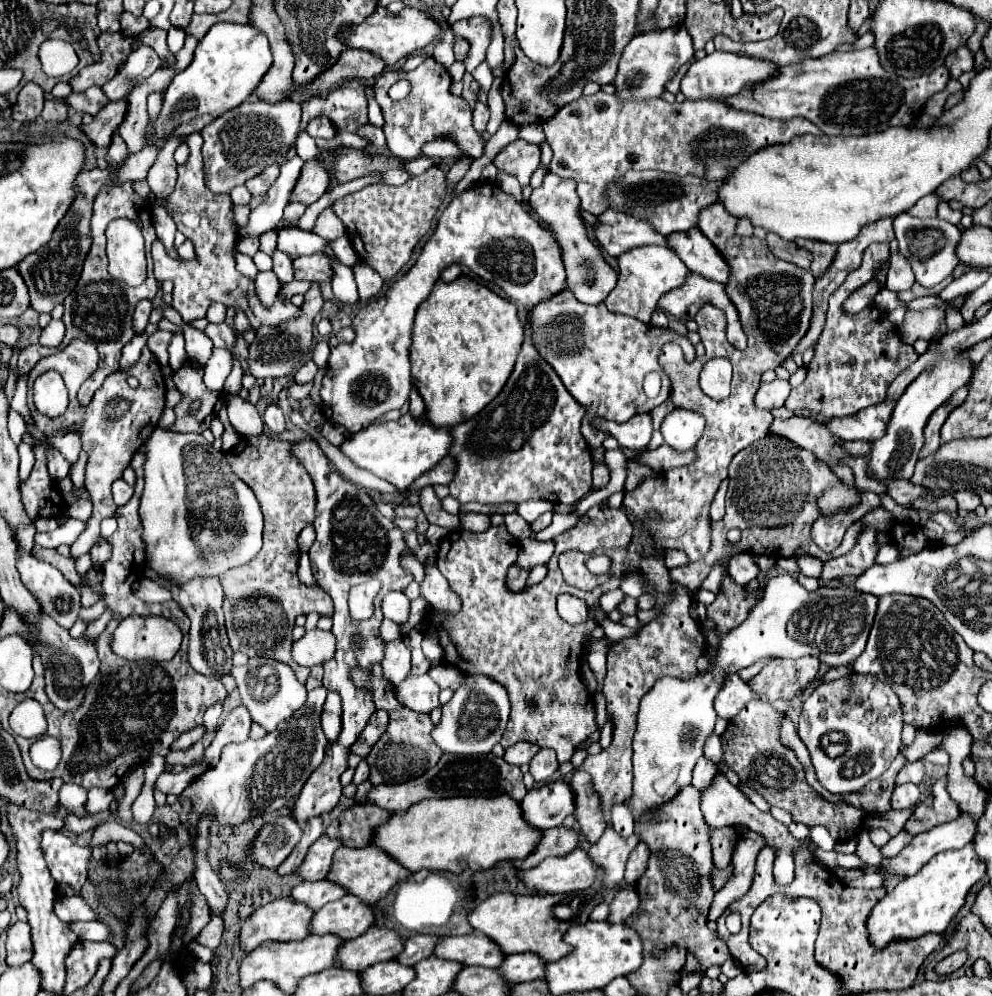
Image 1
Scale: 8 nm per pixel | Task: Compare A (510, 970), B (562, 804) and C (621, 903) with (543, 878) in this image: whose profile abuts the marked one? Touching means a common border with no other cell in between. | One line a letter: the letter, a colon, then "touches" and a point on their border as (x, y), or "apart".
A: apart
B: apart
C: apart

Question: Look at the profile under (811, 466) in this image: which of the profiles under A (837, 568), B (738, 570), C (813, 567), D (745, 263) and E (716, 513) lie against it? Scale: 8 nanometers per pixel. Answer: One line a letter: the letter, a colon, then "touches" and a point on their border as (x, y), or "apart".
A: touches (855, 543)
B: touches (741, 551)
C: touches (810, 555)
D: touches (741, 451)
E: touches (724, 503)

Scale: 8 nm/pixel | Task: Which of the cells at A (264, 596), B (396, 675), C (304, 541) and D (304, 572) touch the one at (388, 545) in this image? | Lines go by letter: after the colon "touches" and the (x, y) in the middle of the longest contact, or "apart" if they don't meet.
A: touches (309, 476)
B: touches (384, 653)
C: touches (314, 537)
D: touches (311, 569)

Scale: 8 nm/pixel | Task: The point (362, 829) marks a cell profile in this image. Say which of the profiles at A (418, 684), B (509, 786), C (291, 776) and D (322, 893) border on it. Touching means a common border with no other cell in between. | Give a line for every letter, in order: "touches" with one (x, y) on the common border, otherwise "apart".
A: apart
B: touches (379, 806)
C: apart
D: apart

